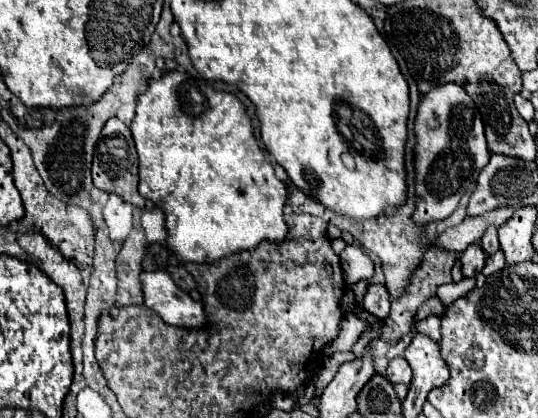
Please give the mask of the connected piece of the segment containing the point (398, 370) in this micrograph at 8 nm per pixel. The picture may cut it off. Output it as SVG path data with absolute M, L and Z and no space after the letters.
M394 357L390 363L388 363L388 369L386 369L386 377L392 385L396 383L404 383L404 385L410 385L412 381L412 371L410 371L410 365L406 363L404 357Z

